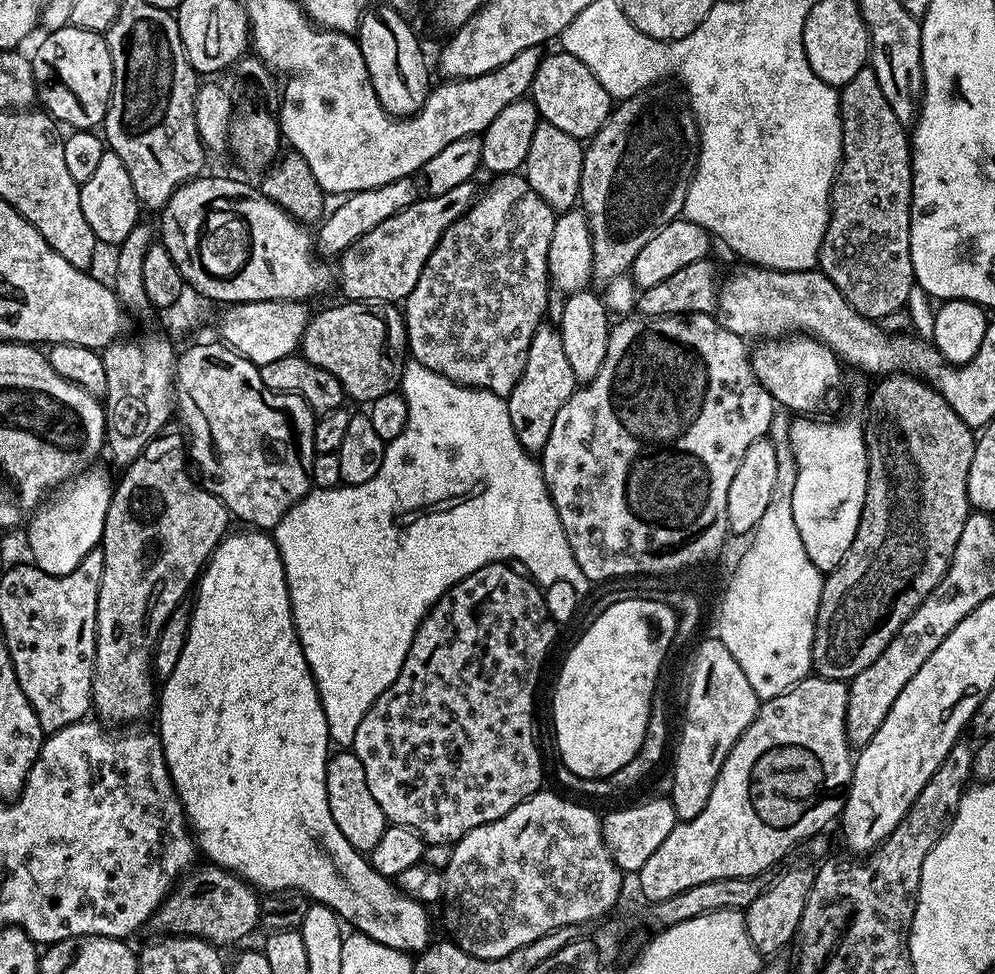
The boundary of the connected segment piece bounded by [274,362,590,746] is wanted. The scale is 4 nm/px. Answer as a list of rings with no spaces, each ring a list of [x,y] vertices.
[[[415,362],[405,363],[404,372],[400,375],[398,391],[404,397],[408,407],[406,430],[398,434],[398,438],[387,441],[382,466],[378,466],[378,474],[370,478],[370,482],[361,484],[344,484],[339,488],[313,487],[306,493],[282,519],[276,523],[274,539],[282,566],[286,570],[286,586],[290,594],[290,606],[296,633],[300,639],[302,650],[306,654],[306,662],[312,671],[316,689],[322,702],[322,710],[328,723],[328,739],[336,746],[350,746],[354,742],[354,734],[358,730],[358,722],[370,710],[370,706],[398,678],[402,670],[402,662],[406,662],[406,654],[414,642],[414,634],[424,621],[424,616],[462,578],[474,574],[487,564],[516,562],[521,560],[523,571],[537,585],[547,586],[554,582],[570,582],[580,598],[586,597],[590,582],[586,574],[582,574],[582,566],[574,558],[570,550],[570,542],[562,530],[562,522],[558,518],[558,510],[554,510],[554,502],[548,493],[544,475],[539,463],[518,442],[514,434],[514,426],[510,422],[510,410],[507,399],[495,396],[481,388],[467,388],[454,383],[450,378],[430,370]]]

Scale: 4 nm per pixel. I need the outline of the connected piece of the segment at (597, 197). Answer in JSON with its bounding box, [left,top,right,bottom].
[579,82,699,286]

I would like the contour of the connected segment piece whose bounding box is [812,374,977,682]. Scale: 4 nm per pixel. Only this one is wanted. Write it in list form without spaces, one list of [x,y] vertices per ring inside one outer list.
[[[888,374],[877,380],[880,381],[877,382],[876,389],[868,396],[868,420],[866,419],[864,424],[864,441],[868,447],[868,485],[858,522],[858,534],[854,534],[854,542],[846,558],[842,558],[840,565],[824,576],[822,598],[814,630],[812,667],[815,675],[827,680],[850,682],[859,672],[866,670],[866,666],[870,666],[870,662],[874,662],[874,658],[878,658],[878,654],[886,650],[886,646],[890,646],[906,618],[910,618],[910,614],[914,614],[914,610],[922,606],[922,602],[932,593],[934,586],[938,586],[938,582],[942,582],[942,578],[948,573],[948,567],[954,558],[954,550],[958,546],[958,538],[962,538],[962,526],[966,526],[966,518],[970,515],[966,478],[970,474],[970,458],[974,458],[976,449],[977,437],[973,429],[968,428],[966,422],[958,418],[958,414],[954,414],[950,402],[946,402],[946,398],[942,398],[939,390],[932,387],[927,380],[911,374]]]

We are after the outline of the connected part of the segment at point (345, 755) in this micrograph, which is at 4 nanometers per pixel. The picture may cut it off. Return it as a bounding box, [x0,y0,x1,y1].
[326,750,386,853]

